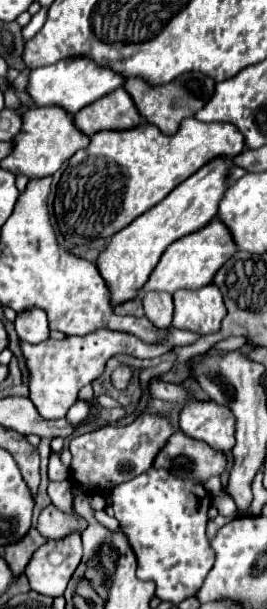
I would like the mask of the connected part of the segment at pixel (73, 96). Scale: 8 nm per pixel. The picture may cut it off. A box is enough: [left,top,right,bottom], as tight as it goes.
[27,57,125,113]

